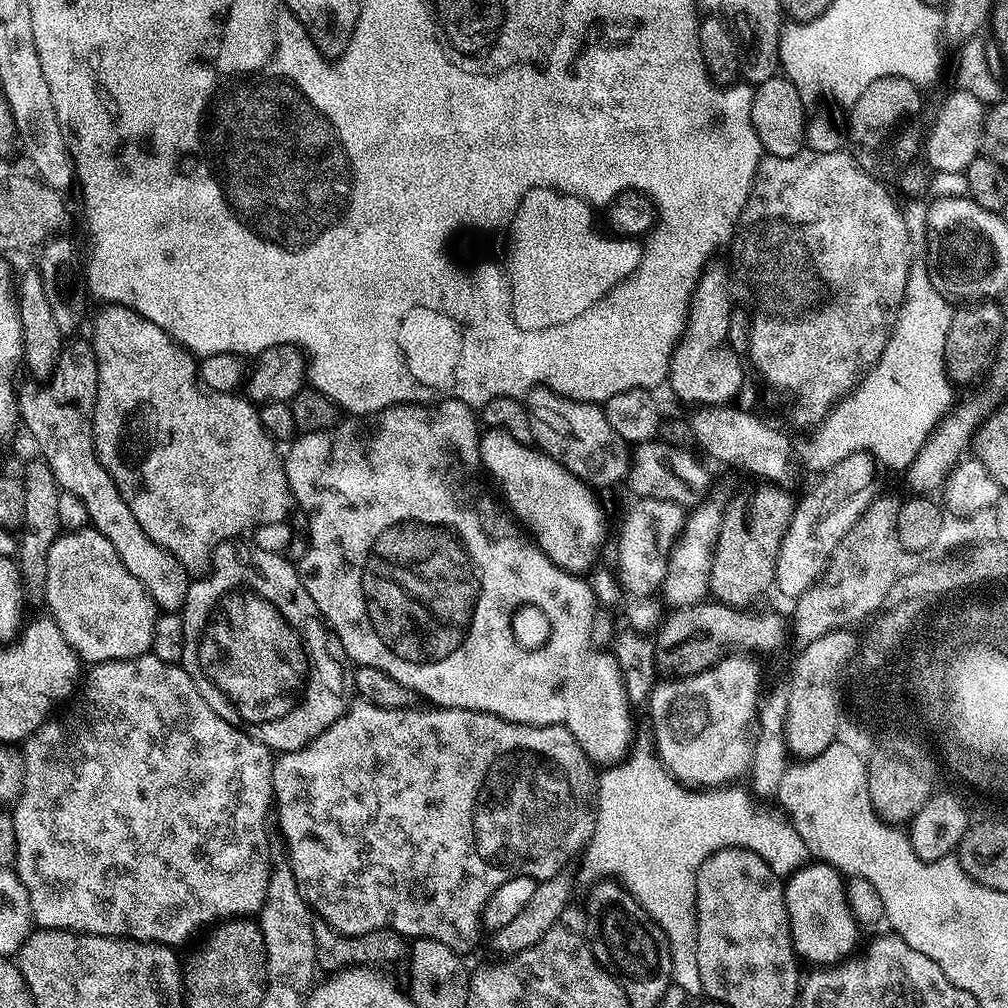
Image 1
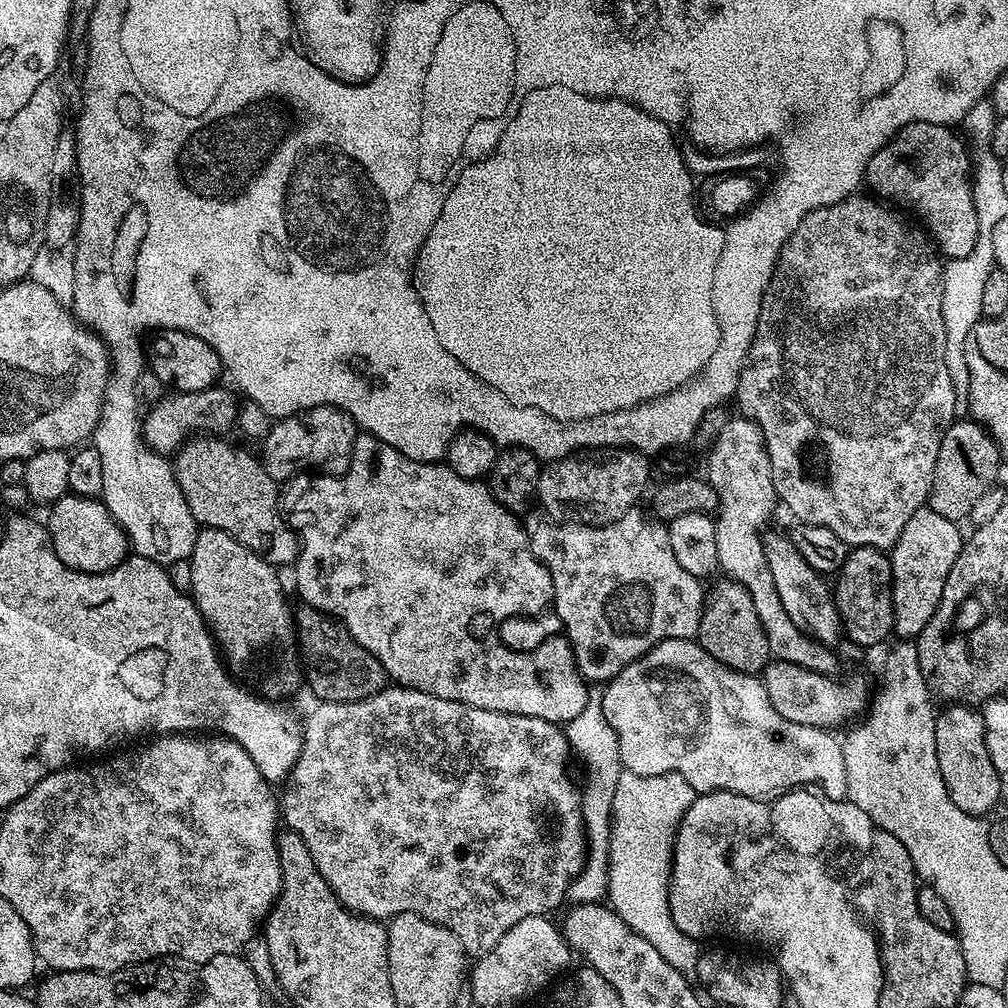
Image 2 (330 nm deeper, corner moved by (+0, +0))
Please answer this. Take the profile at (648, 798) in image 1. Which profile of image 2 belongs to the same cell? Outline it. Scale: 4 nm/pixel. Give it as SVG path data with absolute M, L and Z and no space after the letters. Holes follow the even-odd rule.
M624 770L618 778L617 789L614 790L609 834L607 903L622 918L622 922L626 922L628 928L633 928L639 936L646 938L646 942L650 942L650 946L654 946L654 950L658 950L658 954L670 966L685 974L695 969L702 948L701 945L696 945L699 943L693 937L682 934L682 930L674 926L668 905L668 882L672 871L672 846L676 843L676 828L697 795L690 782L686 782L686 778L677 772L647 776Z

